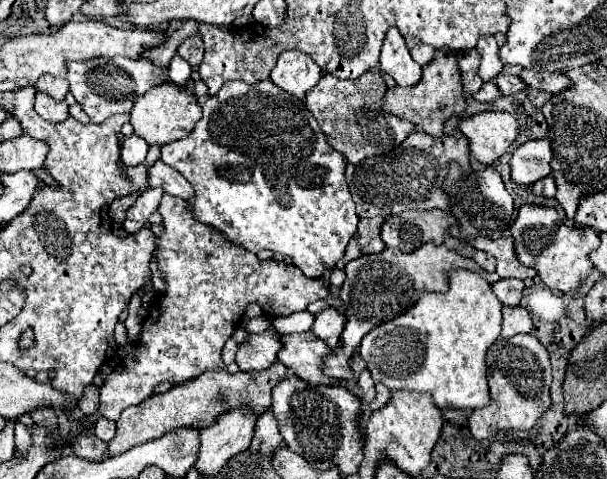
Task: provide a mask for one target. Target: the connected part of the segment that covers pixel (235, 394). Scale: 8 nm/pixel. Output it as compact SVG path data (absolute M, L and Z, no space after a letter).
M275 362L271 368L267 370L261 370L261 372L237 372L237 374L229 374L227 370L205 370L201 376L193 378L193 380L187 380L179 386L173 386L169 388L167 392L163 394L153 394L149 398L145 398L141 404L137 406L129 406L127 410L121 412L121 418L117 420L117 434L115 438L109 442L109 454L105 454L105 458L109 456L117 456L117 454L123 454L127 450L131 450L133 446L139 446L139 444L145 444L145 442L151 442L151 440L157 440L177 428L197 428L197 430L203 430L203 428L209 428L213 426L213 422L217 422L217 418L229 410L235 410L235 408L251 408L251 412L255 416L261 416L265 410L269 410L271 406L271 390L287 378L287 368L281 366L281 362Z

